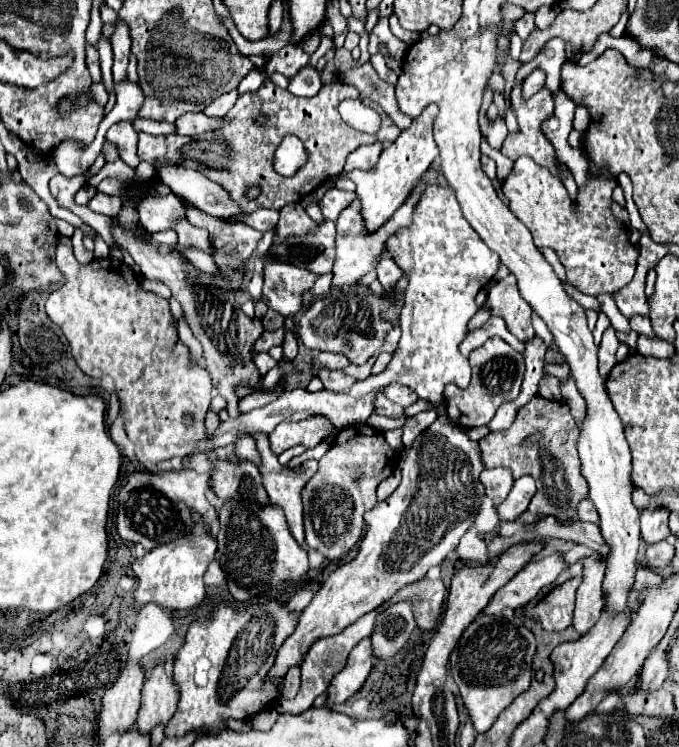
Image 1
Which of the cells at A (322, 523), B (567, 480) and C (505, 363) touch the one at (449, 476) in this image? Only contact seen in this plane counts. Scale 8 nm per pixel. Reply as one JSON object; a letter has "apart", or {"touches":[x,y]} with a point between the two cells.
{"A":{"touches":[367,512]},"B":{"touches":[480,455]},"C":{"touches":[454,422]}}

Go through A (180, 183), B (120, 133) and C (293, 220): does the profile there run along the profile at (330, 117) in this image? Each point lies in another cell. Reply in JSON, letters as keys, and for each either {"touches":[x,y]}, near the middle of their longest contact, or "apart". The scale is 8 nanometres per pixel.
{"A":{"touches":[208,178]},"B":{"touches":[136,148]},"C":{"touches":[287,204]}}

